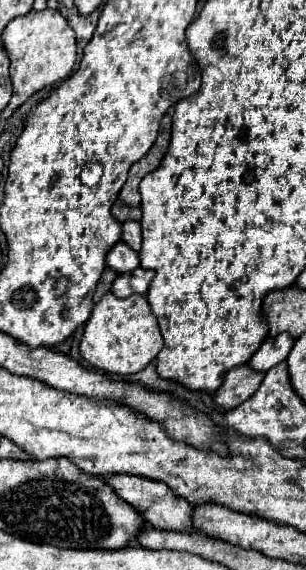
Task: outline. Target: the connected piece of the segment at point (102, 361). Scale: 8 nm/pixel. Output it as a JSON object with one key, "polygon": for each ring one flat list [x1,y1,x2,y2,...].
{"polygon":[[108,293,92,309,92,317,86,323,84,337,80,341,80,355,94,369,100,369,104,373,134,375,160,353,162,345,164,341,146,295,130,295,126,299,118,299,116,295]]}

